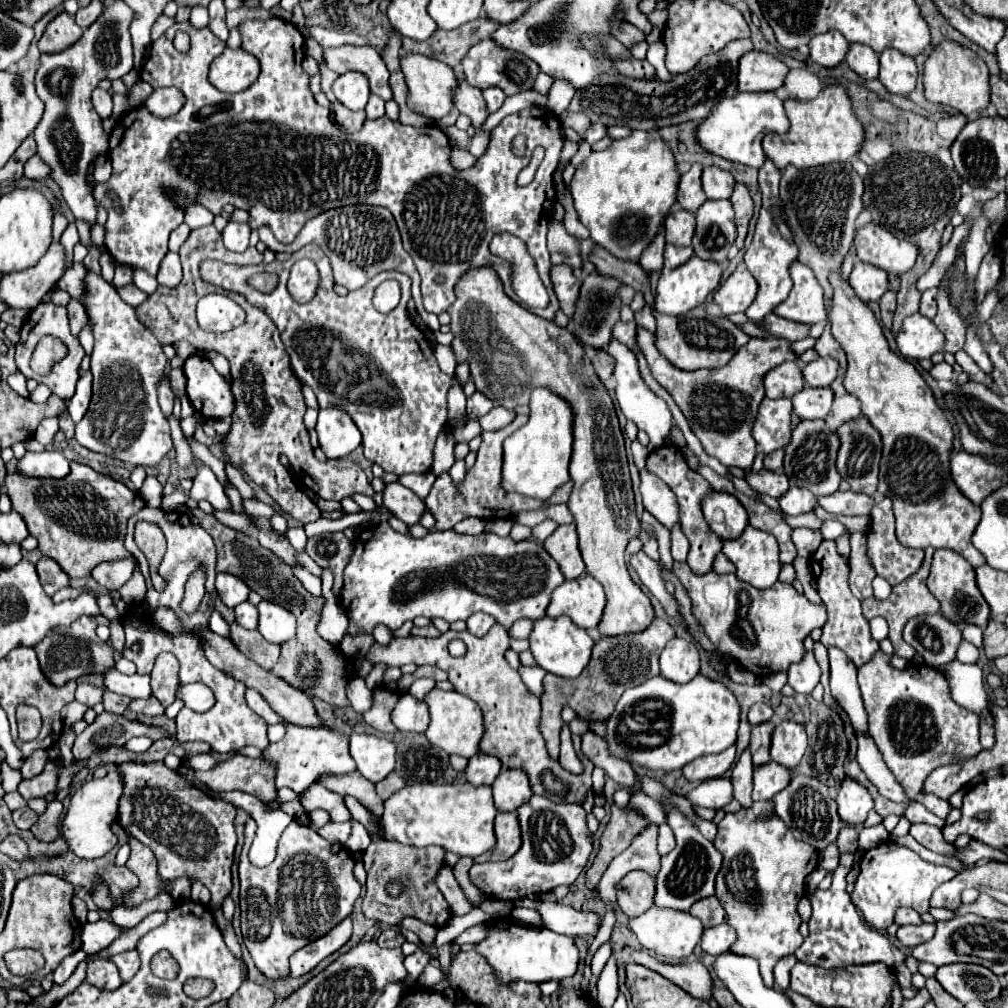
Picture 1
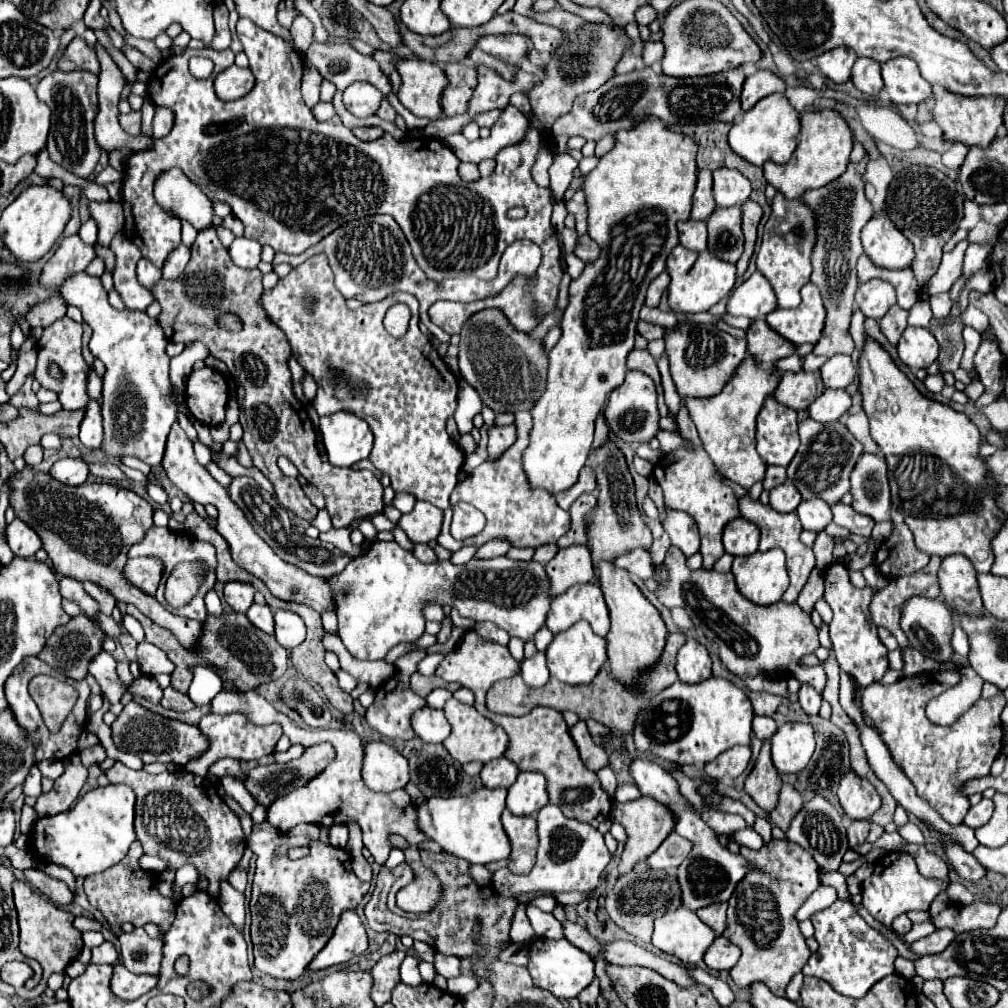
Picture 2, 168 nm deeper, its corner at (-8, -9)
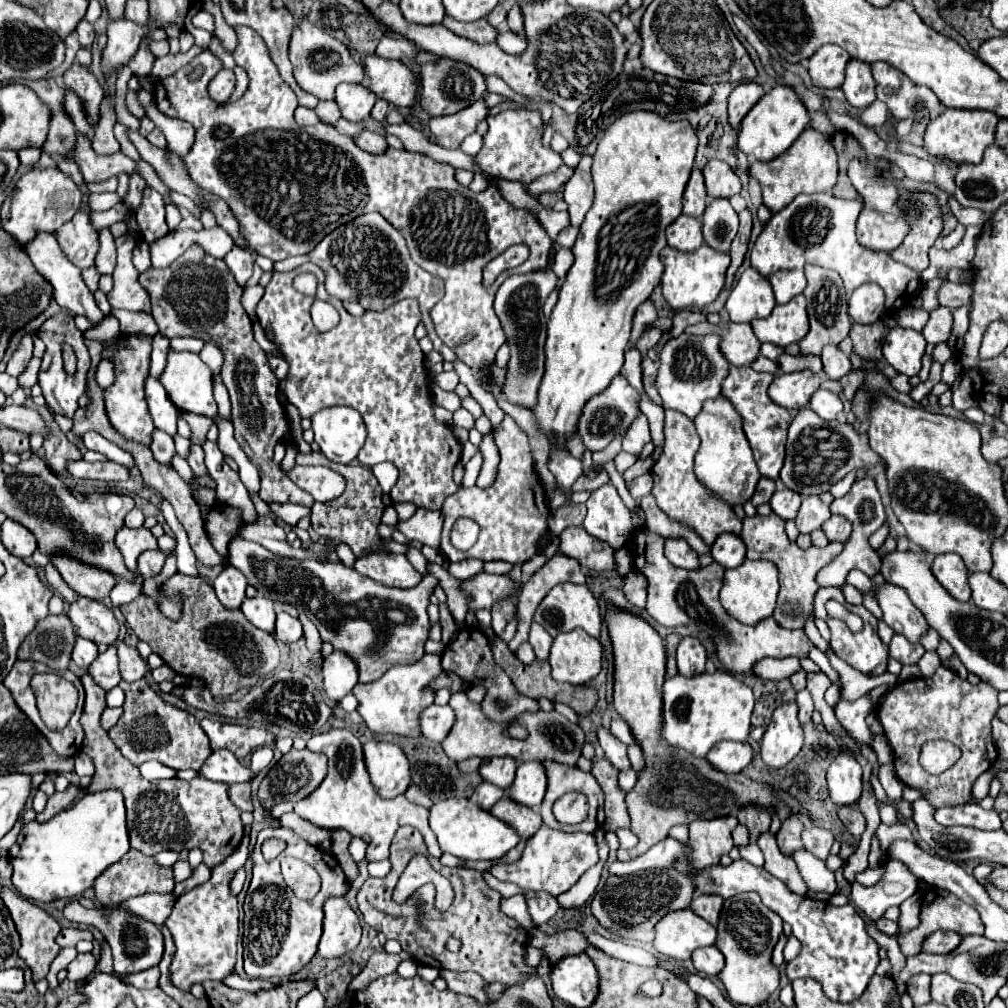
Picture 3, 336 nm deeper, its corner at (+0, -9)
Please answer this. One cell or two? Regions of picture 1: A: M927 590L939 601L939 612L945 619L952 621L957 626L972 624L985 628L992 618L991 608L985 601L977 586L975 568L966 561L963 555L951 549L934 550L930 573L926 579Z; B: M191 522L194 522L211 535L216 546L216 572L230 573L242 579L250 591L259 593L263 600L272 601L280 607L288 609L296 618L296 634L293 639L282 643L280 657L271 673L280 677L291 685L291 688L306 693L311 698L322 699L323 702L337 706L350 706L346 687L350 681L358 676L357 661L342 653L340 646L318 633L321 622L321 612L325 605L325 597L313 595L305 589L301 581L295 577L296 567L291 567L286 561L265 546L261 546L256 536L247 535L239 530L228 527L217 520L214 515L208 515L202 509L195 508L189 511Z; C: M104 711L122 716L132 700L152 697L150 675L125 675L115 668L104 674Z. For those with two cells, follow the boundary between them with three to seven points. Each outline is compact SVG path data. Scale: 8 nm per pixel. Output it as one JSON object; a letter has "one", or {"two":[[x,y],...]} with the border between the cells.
{"A":"one","B":"one","C":{"two":[[105,689],[127,696],[131,700]]}}

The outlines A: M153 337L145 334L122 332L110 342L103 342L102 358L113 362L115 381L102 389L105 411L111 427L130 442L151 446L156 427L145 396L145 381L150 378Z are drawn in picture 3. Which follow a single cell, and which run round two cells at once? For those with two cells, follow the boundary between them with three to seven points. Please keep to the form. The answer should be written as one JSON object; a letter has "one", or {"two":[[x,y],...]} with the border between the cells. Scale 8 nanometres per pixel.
{"A":"one"}

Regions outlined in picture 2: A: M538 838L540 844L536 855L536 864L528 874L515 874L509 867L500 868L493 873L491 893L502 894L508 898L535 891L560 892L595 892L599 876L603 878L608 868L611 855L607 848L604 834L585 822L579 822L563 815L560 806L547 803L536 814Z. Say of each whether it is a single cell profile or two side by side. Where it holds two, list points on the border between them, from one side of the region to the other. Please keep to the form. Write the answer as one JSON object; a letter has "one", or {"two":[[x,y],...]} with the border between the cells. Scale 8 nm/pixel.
{"A":"one"}

